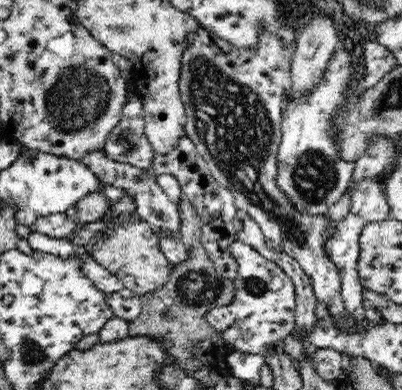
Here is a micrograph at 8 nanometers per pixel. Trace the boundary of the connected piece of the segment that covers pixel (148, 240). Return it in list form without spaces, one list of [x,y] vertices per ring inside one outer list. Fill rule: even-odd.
[[[138,215],[132,216],[126,225],[108,228],[103,237],[95,242],[90,253],[99,265],[116,275],[127,289],[139,296],[159,289],[167,283],[173,265],[160,248],[160,238],[154,227]]]

